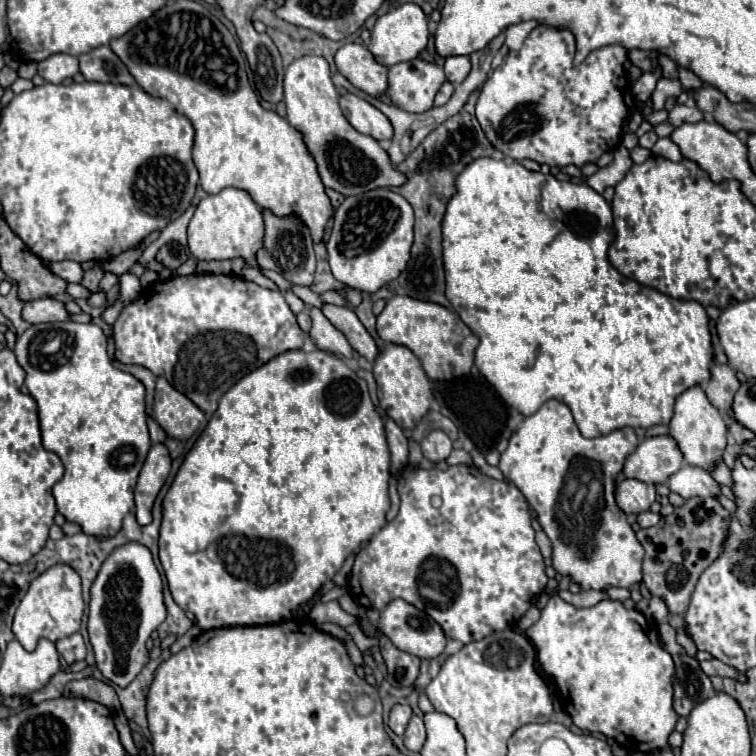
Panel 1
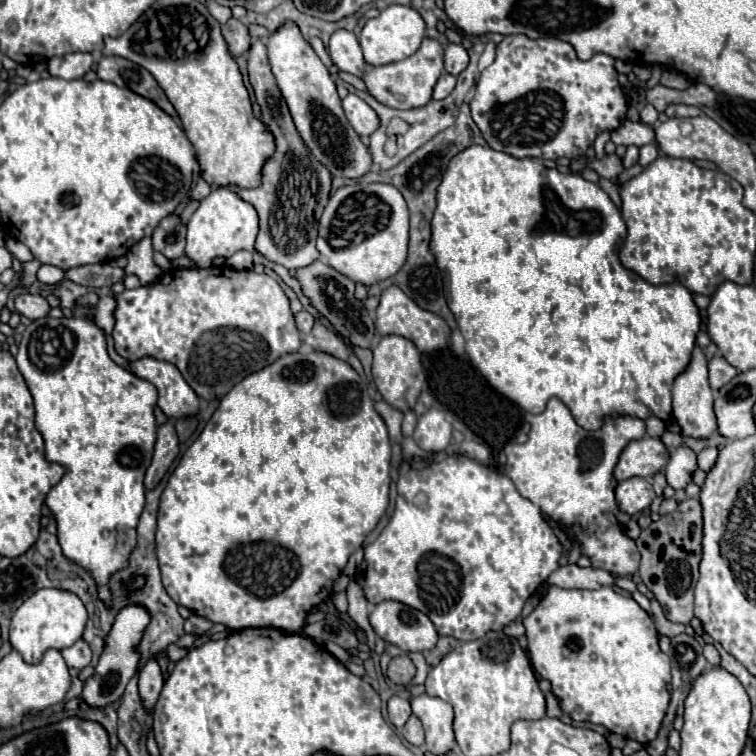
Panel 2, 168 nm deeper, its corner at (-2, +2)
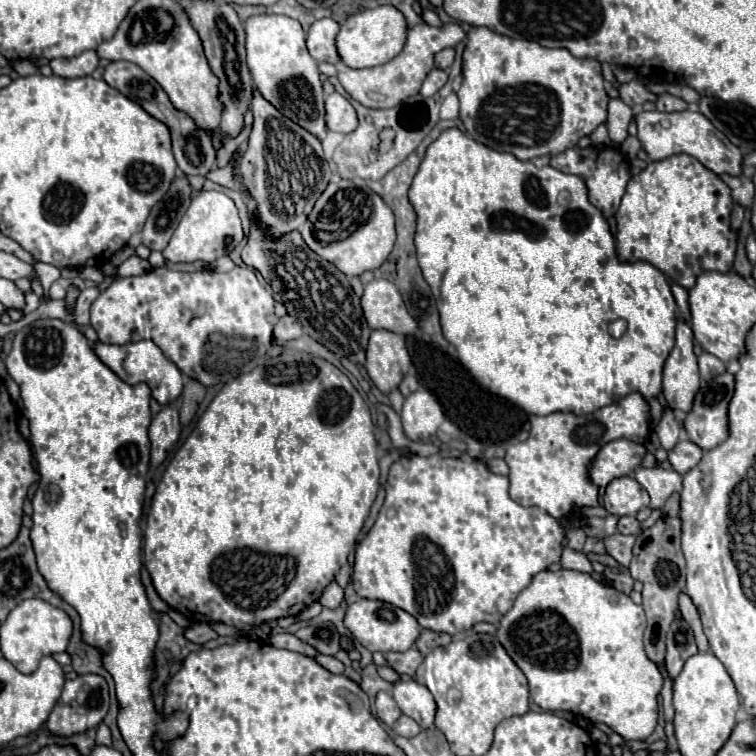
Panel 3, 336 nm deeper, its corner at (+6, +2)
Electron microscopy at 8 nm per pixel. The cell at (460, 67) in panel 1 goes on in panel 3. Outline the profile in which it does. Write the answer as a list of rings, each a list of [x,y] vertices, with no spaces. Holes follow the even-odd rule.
[[[445,48],[445,50],[441,50],[437,56],[435,56],[435,66],[437,68],[449,68],[451,64],[453,64],[453,60],[455,60],[455,50],[453,48]]]

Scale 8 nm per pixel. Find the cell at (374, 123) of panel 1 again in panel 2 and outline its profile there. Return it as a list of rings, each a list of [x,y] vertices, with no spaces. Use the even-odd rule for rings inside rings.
[[[347,94],[341,100],[341,106],[345,110],[349,124],[361,138],[367,138],[373,130],[377,130],[377,114],[373,114],[373,108],[367,102],[363,102],[359,96]]]

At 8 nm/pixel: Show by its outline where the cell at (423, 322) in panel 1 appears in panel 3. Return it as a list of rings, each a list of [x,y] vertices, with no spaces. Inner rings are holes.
[[[371,280],[361,298],[369,328],[389,330],[401,336],[413,336],[419,330],[415,318],[407,312],[397,286],[389,280]]]

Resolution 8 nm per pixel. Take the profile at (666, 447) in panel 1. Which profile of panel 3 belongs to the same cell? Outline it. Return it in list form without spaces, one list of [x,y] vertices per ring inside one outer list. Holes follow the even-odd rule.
[[[625,438],[605,444],[591,464],[591,482],[599,488],[605,488],[611,480],[627,476],[639,468],[645,454],[647,448],[643,444]]]

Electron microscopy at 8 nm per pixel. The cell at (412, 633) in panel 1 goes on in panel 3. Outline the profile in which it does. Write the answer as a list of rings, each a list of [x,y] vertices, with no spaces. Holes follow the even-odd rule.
[[[359,598],[355,604],[351,604],[347,608],[345,626],[371,652],[375,652],[375,650],[379,650],[379,652],[391,652],[391,650],[405,652],[417,642],[419,632],[421,632],[419,622],[409,612],[395,608],[395,606],[381,602],[381,600],[365,600],[365,598]]]

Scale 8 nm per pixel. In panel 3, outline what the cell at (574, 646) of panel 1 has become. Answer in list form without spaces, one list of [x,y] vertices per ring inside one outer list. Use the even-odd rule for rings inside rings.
[[[543,570],[517,596],[513,608],[501,618],[497,638],[523,670],[529,682],[531,700],[543,710],[567,710],[591,722],[603,722],[623,740],[647,740],[657,724],[657,696],[663,688],[663,674],[647,658],[643,648],[645,612],[627,594],[597,582],[589,574],[573,570]]]

